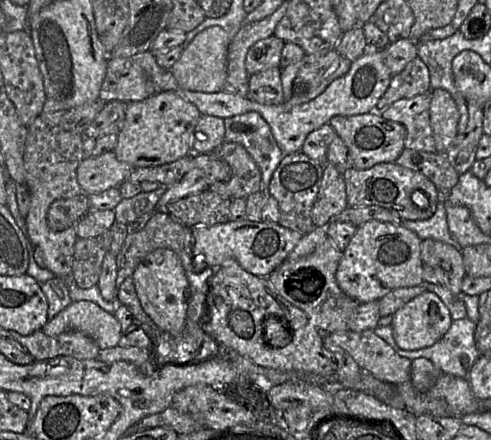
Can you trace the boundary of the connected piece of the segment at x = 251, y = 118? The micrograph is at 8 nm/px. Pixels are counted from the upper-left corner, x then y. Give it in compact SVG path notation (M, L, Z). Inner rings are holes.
M247 112L224 118L225 142L243 145L262 175L263 194L268 193L272 175L285 156L279 148L269 124L257 112Z

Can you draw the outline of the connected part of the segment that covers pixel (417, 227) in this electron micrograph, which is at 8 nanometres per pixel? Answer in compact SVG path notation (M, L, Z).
M446 201L437 204L437 208L430 218L426 220L404 221L402 225L416 233L421 240L433 239L450 244L459 251L462 249L449 232Z

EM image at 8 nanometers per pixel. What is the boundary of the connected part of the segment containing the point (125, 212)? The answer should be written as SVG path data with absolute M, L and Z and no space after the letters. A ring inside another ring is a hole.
M162 186L154 191L141 192L132 198L123 199L114 209L116 222L129 224L147 213L154 212L166 188Z

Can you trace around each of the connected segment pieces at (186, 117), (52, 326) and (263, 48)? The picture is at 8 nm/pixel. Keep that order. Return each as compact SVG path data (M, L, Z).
M160 91L144 100L128 102L126 116L117 133L114 149L118 160L134 168L160 166L193 152L195 128L202 114L175 91Z
M92 301L72 302L41 329L47 336L76 331L92 338L100 350L118 346L123 332L117 318Z
M272 35L259 40L247 52L246 69L249 73L255 74L270 68L280 67L282 49L285 41Z

